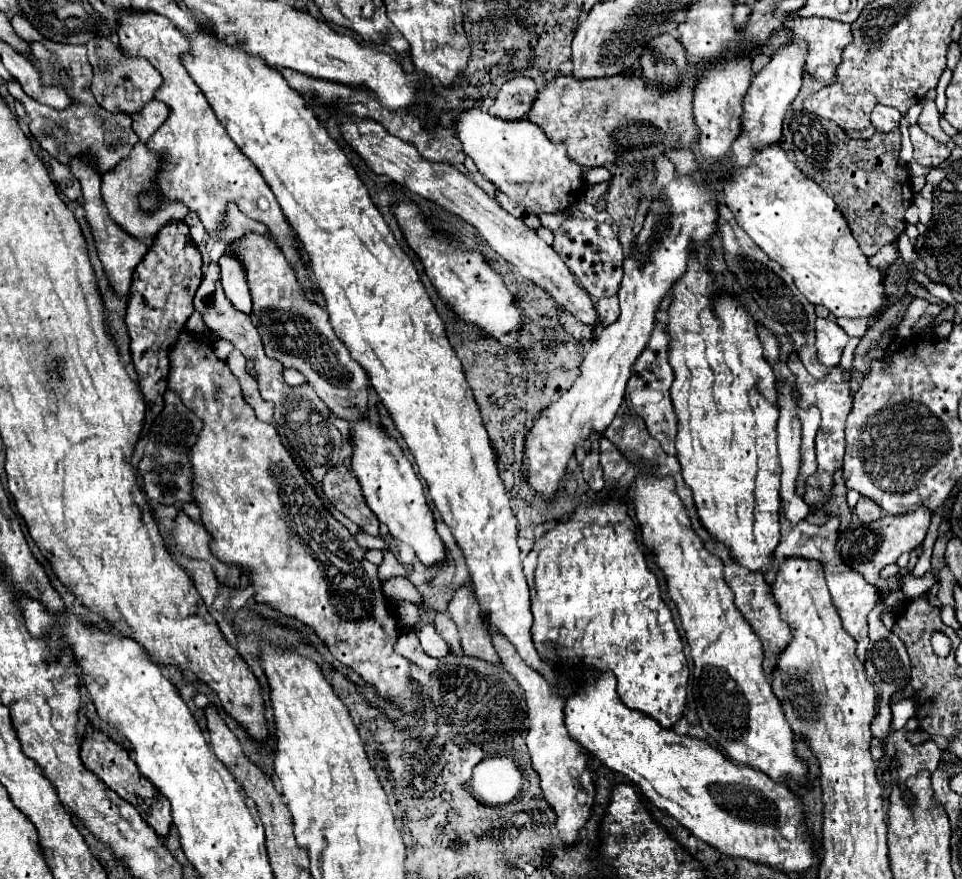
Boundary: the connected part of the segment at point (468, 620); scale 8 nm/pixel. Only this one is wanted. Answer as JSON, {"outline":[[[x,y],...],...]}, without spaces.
{"outline":[[[468,585],[460,587],[454,593],[448,611],[450,611],[452,621],[458,627],[462,649],[466,651],[466,655],[480,657],[480,659],[490,661],[490,663],[498,663],[496,649],[490,641],[488,623],[480,611],[476,597],[470,593]]]}

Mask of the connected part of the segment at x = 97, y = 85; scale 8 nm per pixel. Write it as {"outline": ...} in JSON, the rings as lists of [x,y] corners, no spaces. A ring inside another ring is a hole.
{"outline":[[[92,39],[88,43],[88,61],[94,67],[92,93],[98,105],[112,113],[126,113],[126,115],[140,113],[140,109],[154,99],[154,93],[162,85],[162,75],[146,59],[128,61],[118,49],[118,45],[112,43],[110,39]],[[104,65],[106,65],[106,71],[102,69]]]}

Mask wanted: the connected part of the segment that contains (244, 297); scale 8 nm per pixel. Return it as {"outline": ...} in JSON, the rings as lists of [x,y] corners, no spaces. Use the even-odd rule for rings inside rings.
{"outline":[[[222,255],[218,265],[220,265],[220,279],[222,279],[222,287],[224,287],[226,297],[232,301],[232,305],[238,311],[250,313],[252,299],[250,299],[250,291],[248,291],[246,279],[244,279],[242,265],[230,255]]]}

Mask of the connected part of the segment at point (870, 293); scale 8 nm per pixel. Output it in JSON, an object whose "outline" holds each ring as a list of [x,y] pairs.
{"outline":[[[780,145],[766,147],[754,155],[748,169],[734,169],[730,181],[724,183],[722,203],[734,213],[738,225],[756,241],[764,253],[774,259],[786,273],[792,275],[800,293],[814,305],[824,305],[836,319],[878,319],[884,311],[886,291],[882,283],[882,271],[868,263],[868,257],[858,249],[858,241],[850,233],[850,227],[842,211],[814,181],[810,181],[780,149]]]}

